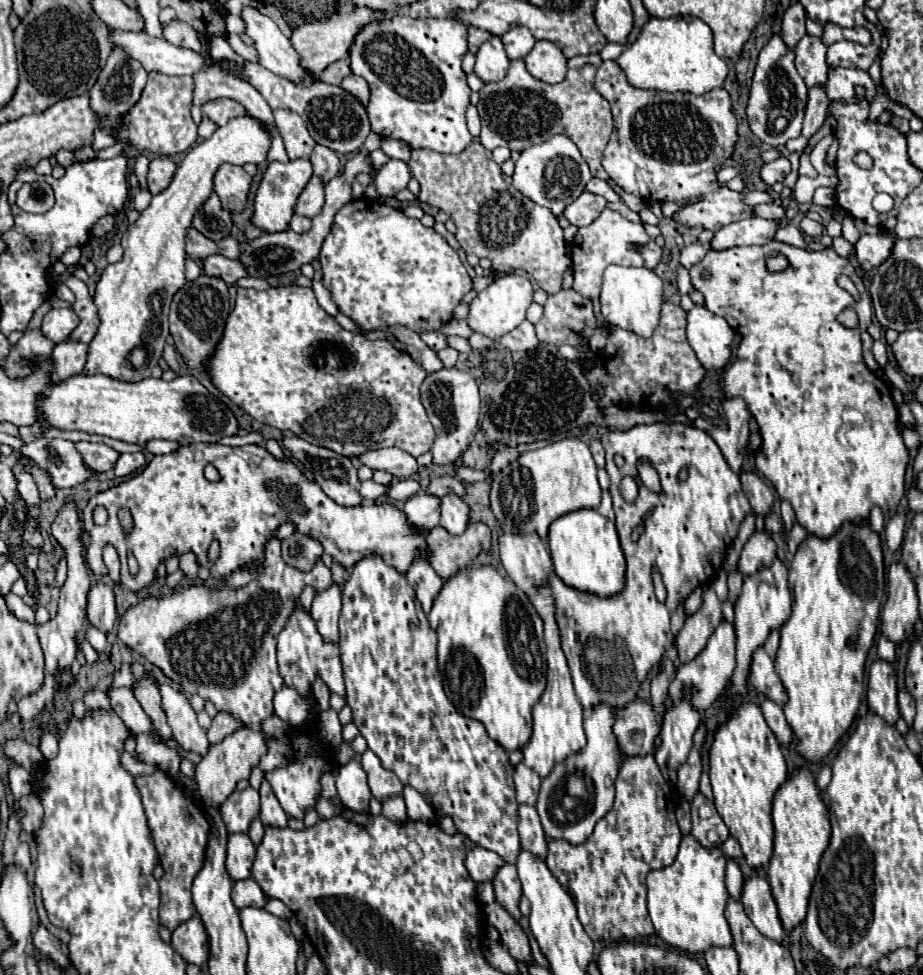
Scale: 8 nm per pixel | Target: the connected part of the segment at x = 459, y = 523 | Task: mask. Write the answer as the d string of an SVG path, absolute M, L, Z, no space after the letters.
M448 494L442 498L442 518L440 526L446 528L450 534L462 534L470 522L470 508L468 504L456 496Z

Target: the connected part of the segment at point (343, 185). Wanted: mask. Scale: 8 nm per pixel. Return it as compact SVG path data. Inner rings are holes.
M360 150L352 160L348 160L348 164L344 166L344 172L338 174L336 178L332 178L326 186L326 204L322 208L322 212L318 216L312 218L312 228L310 232L304 232L304 234L296 234L292 230L284 230L284 232L276 232L276 234L262 234L260 238L252 240L246 244L246 248L240 252L238 260L242 260L246 272L250 278L268 278L270 276L280 276L280 274L290 274L298 268L302 268L304 264L310 264L318 258L320 254L320 248L322 248L322 242L324 238L328 236L330 228L332 228L332 222L334 222L334 216L336 212L348 204L352 200L350 196L350 184L354 180L356 174L360 172L370 172L370 164L368 164L368 158L366 158L366 150Z

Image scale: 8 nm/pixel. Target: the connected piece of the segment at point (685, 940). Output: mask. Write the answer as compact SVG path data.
M692 836L680 842L674 864L648 872L648 912L654 922L656 934L674 948L688 954L706 952L712 946L730 946L732 934L724 918L728 892L724 886L726 858L720 848L702 848Z

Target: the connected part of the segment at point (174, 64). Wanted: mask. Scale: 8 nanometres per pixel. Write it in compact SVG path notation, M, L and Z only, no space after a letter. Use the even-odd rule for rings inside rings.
M110 30L110 44L138 60L146 72L156 70L168 76L190 76L204 66L200 54L172 46L164 38L152 38L146 32Z

